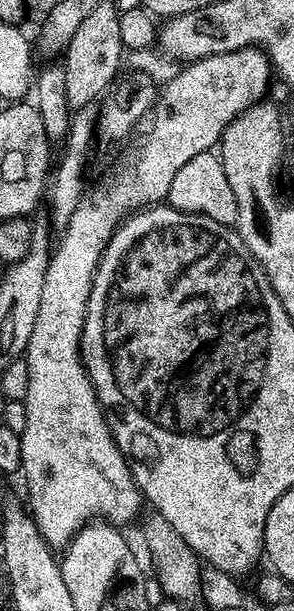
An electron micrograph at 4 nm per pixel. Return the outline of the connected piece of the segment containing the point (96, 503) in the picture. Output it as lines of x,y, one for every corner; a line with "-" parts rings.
246,46
237,52
221,52
217,56
205,56
195,62
186,63
179,69
177,76
173,76
173,80
166,82
158,91
153,117
150,119
151,127
143,135
138,135
139,151
129,155
124,162
117,163
111,174
105,175
92,190
90,187
83,194
67,226
58,235
57,245
48,260
48,270
45,272
37,320
25,351
25,361
29,368
29,392
25,399
29,424
25,424
25,432
19,435
21,475
23,474
27,481
25,502
41,536
52,548
65,548
71,543
75,533
92,520
124,524
123,522
133,521
138,516
139,509
145,506
145,499
131,474
131,467
127,465
127,459
111,438
111,430
97,400
97,392
79,354
91,278
95,275
103,249
107,247
107,242
124,218
134,214
136,210
162,203
169,192
169,184
173,184
173,176
181,172
181,167
189,164
193,156
214,151
227,125
250,106
264,101
266,94
263,93
266,92
271,78
273,79
271,59
258,46

